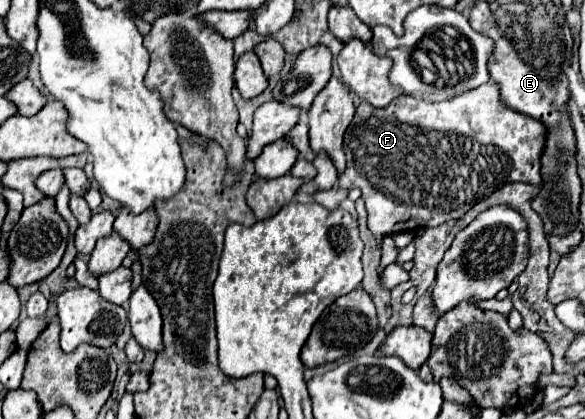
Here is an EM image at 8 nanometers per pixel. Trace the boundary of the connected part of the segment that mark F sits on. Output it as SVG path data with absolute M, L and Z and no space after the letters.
M494 81L450 101L426 103L402 95L386 109L362 103L352 121L352 149L346 153L350 165L346 165L346 177L340 177L338 185L362 189L368 229L376 245L382 247L382 237L386 235L460 219L478 201L506 183L522 181L540 187L544 183L540 159L546 135L544 123L500 101L500 89Z

